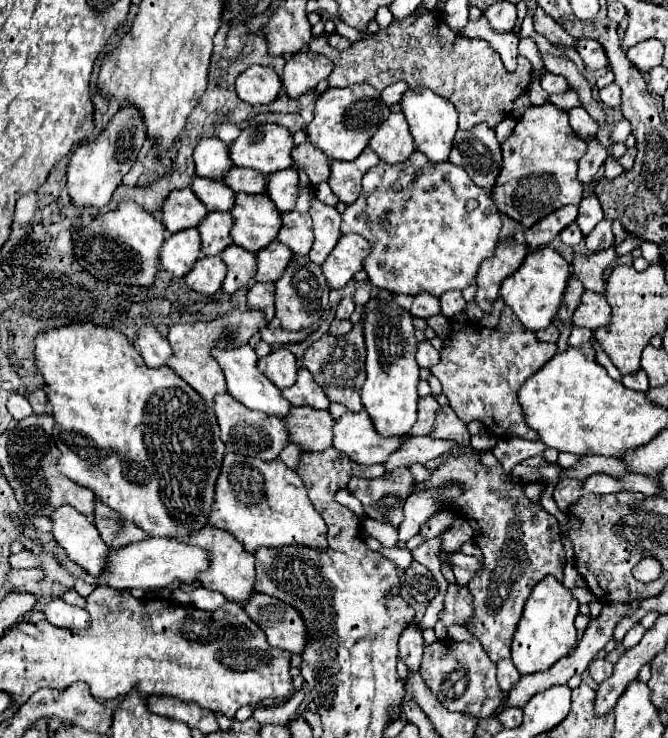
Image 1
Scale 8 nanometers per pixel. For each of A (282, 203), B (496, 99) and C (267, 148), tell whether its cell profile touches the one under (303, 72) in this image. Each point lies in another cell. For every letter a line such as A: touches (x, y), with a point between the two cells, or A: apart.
A: apart
B: touches (324, 56)
C: apart

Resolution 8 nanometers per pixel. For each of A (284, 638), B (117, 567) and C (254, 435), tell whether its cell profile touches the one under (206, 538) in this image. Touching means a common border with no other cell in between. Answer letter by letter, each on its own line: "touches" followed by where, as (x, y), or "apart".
A: touches (249, 598)
B: touches (203, 549)
C: apart

